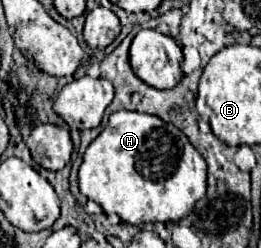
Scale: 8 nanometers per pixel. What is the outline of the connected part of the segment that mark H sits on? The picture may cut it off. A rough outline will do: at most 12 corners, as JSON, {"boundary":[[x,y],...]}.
{"boundary":[[116,111],[80,193],[128,225],[180,221],[206,161],[160,117]]}

